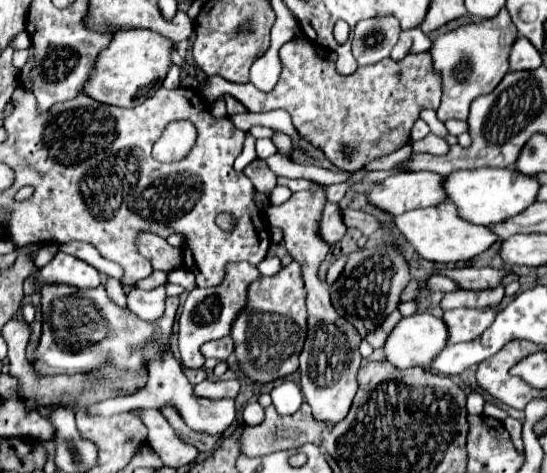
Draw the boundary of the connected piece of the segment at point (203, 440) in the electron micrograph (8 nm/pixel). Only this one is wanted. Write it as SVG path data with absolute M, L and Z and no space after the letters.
M163 410L163 414L167 416L167 420L171 422L171 426L175 428L175 432L185 440L185 442L189 442L189 444L193 444L199 452L211 452L213 450L213 446L215 446L215 442L219 440L219 436L207 436L207 434L195 434L195 432L191 432L185 424L183 424L183 420L179 418L179 414L175 414L175 410Z

